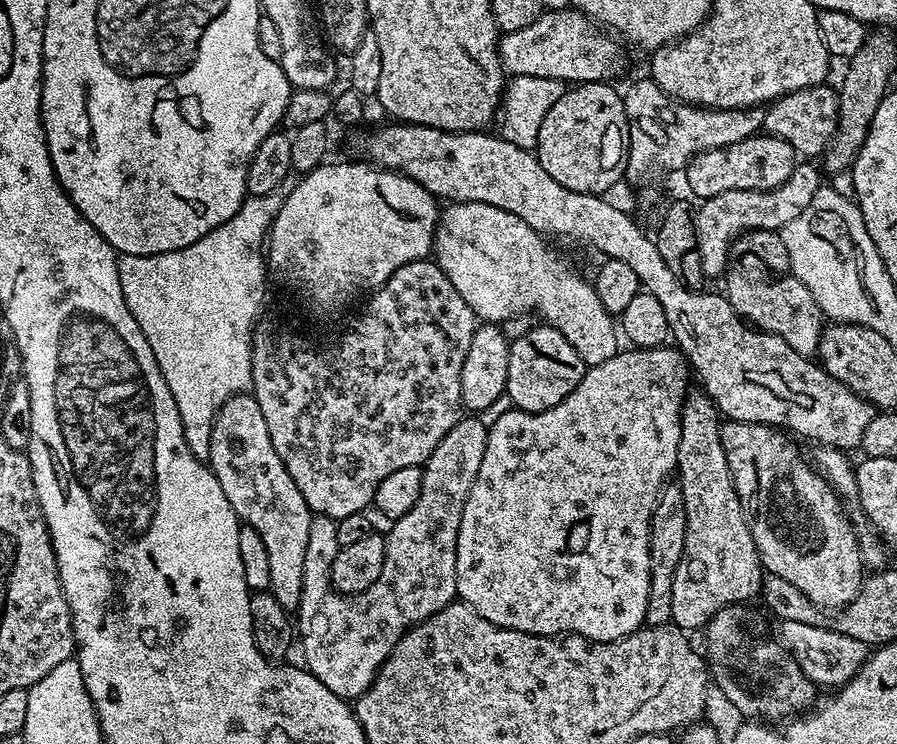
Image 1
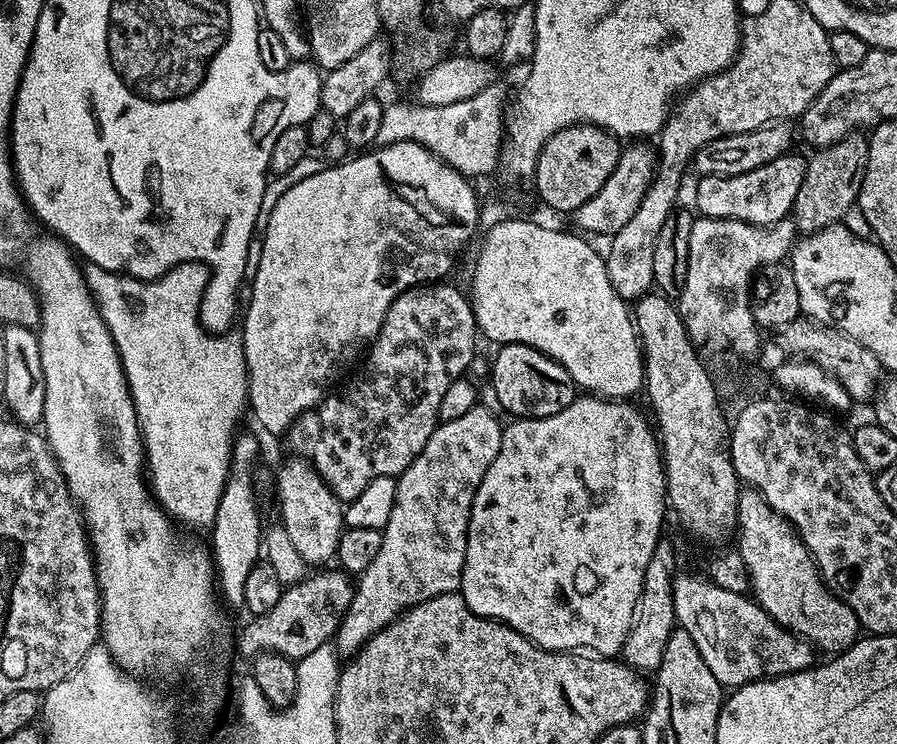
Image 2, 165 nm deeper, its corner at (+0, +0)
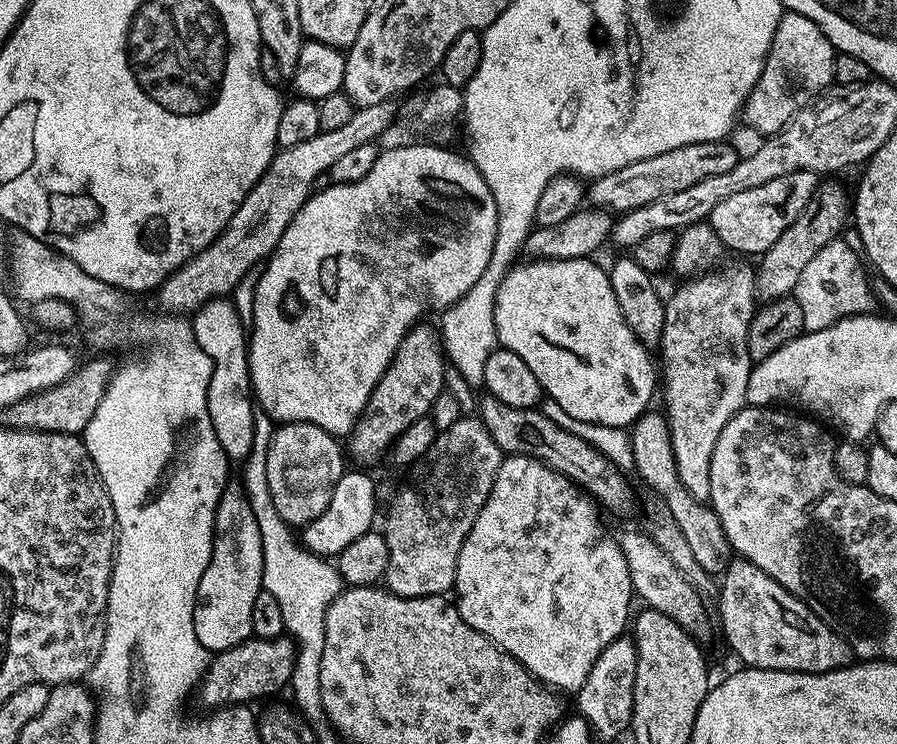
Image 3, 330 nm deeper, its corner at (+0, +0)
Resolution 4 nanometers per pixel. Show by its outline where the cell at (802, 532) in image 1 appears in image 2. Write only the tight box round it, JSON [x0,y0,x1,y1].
[736,490,862,654]

